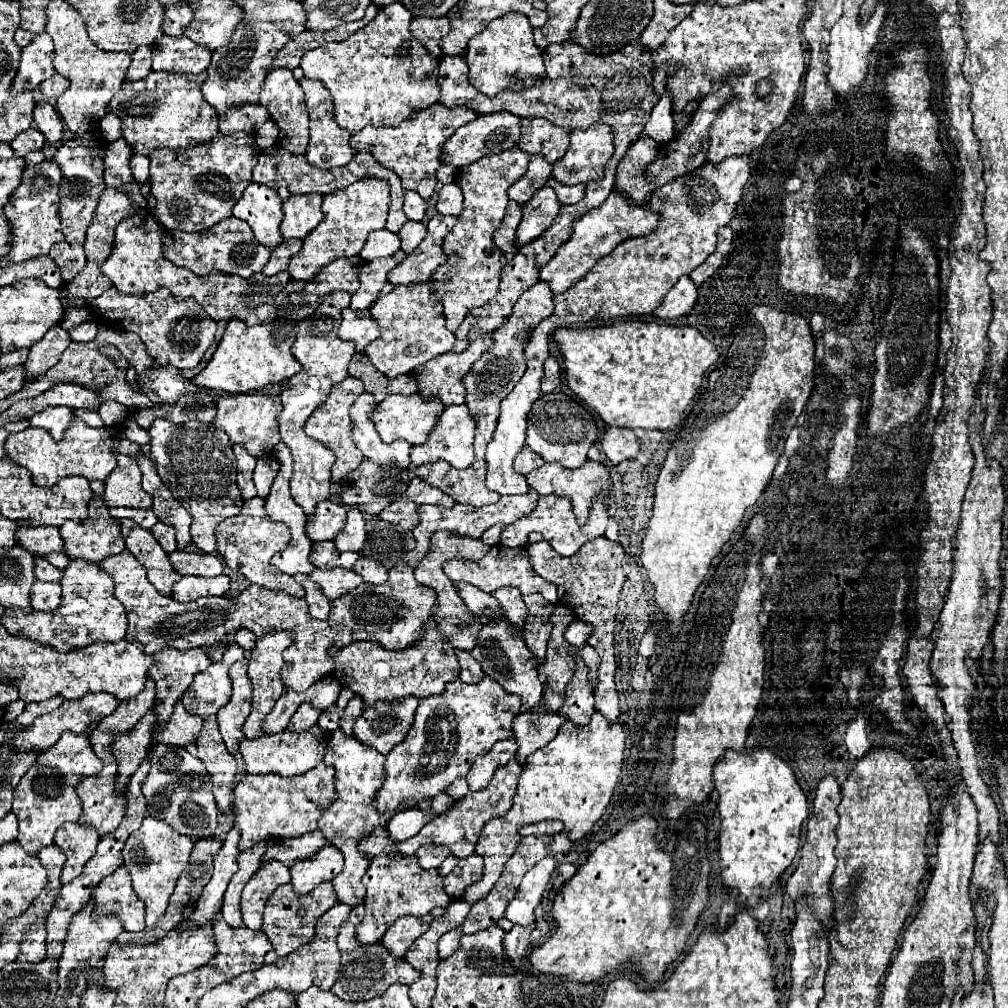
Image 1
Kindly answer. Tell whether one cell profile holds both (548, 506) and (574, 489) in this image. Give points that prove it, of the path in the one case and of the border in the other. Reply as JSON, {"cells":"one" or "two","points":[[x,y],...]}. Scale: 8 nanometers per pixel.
{"cells":"two","points":[[540,496],[547,496],[553,494],[558,495],[561,499],[571,500],[577,521]]}

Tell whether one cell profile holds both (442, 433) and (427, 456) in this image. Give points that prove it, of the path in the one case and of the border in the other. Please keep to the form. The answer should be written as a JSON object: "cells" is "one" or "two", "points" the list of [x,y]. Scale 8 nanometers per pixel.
{"cells":"one","points":[[432,441]]}

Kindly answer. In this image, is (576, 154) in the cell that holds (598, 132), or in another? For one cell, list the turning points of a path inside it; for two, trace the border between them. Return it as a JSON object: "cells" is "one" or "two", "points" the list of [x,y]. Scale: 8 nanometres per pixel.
{"cells":"one","points":[[591,146]]}

